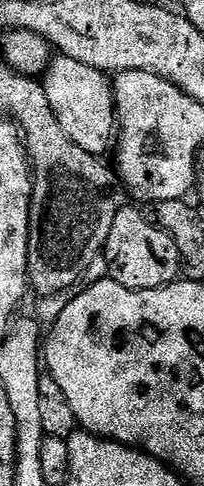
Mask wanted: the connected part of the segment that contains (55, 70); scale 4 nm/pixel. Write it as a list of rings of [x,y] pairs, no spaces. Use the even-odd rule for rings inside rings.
[[[54,56],[46,68],[44,85],[48,104],[52,104],[52,112],[56,112],[56,120],[60,128],[84,152],[105,155],[105,150],[112,146],[116,134],[114,117],[114,94],[112,82],[103,71],[92,68],[88,64],[80,64],[80,60]]]

